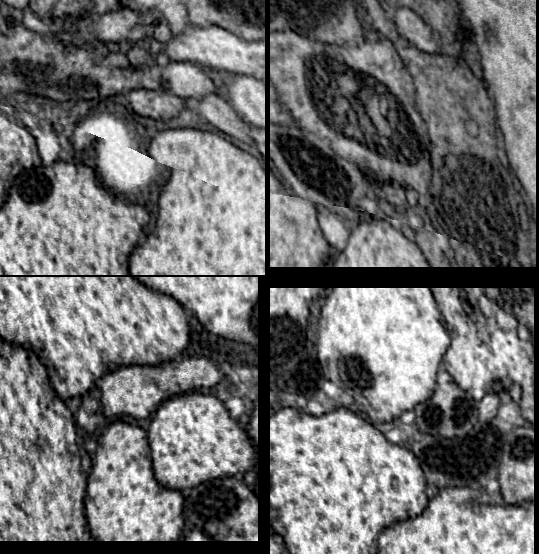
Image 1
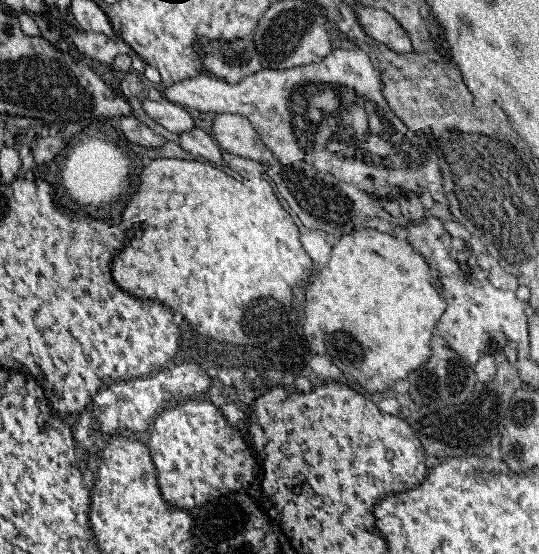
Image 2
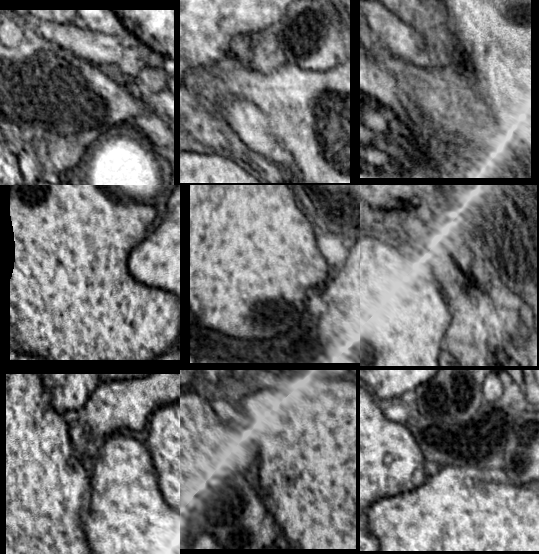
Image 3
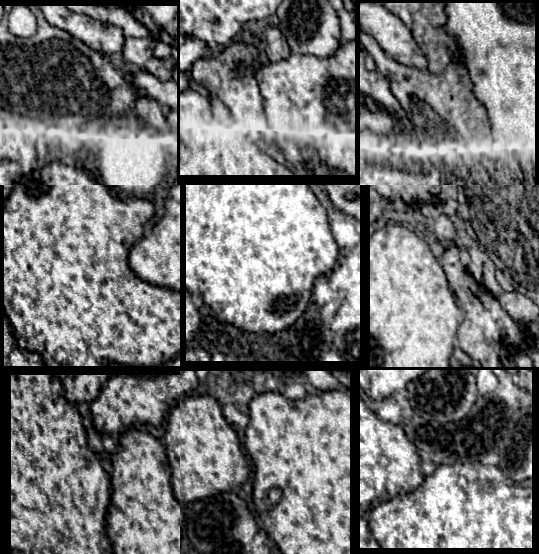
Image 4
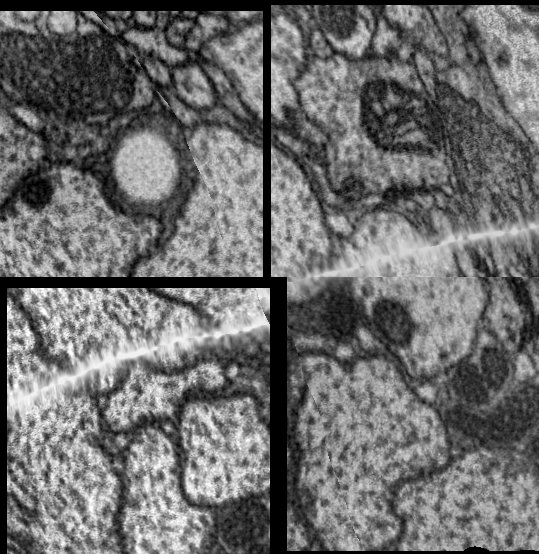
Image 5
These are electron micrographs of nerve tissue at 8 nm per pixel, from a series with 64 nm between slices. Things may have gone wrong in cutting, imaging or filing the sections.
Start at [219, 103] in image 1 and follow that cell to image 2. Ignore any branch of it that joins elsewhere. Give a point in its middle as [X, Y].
[197, 142]

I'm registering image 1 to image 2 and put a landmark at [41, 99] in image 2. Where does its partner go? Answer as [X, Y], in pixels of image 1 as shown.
[46, 87]

